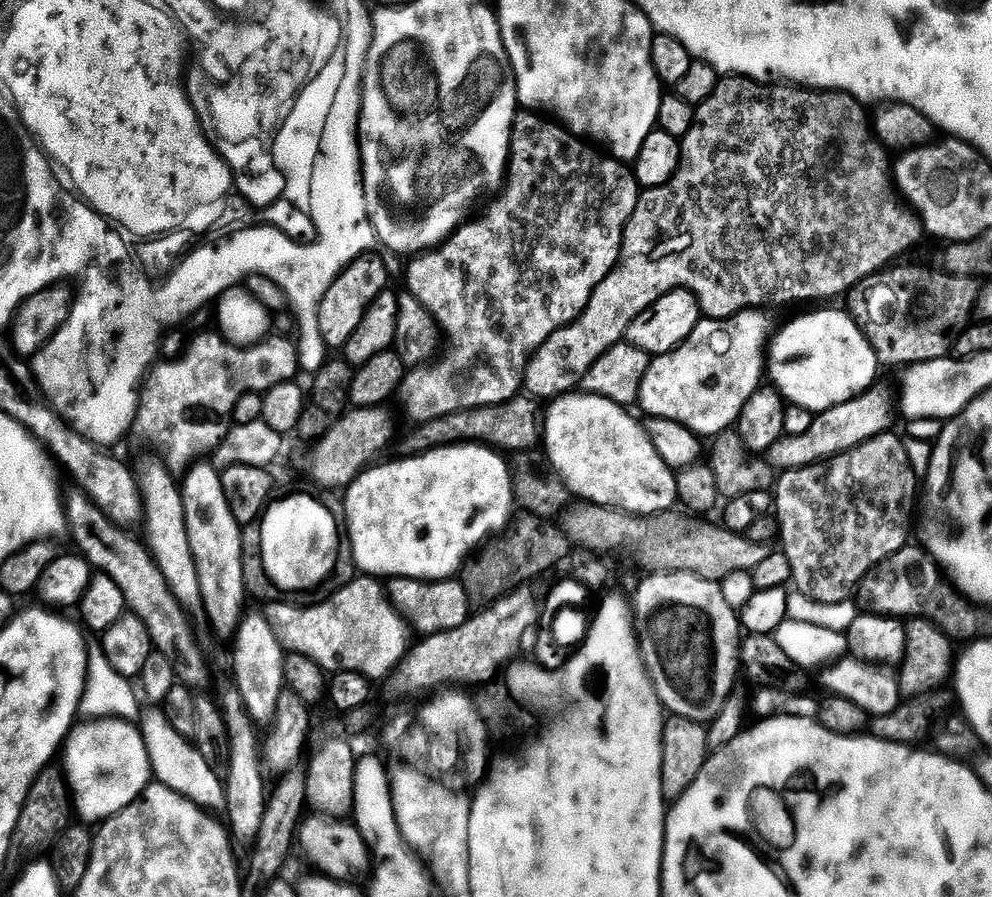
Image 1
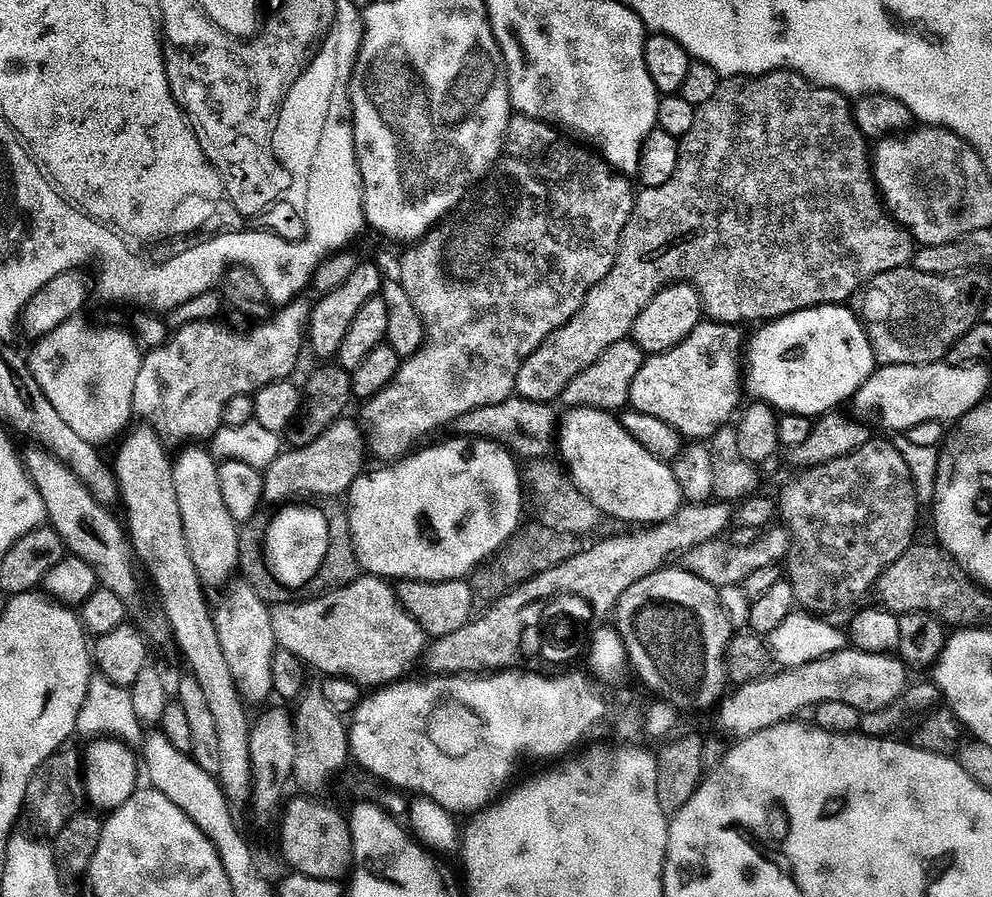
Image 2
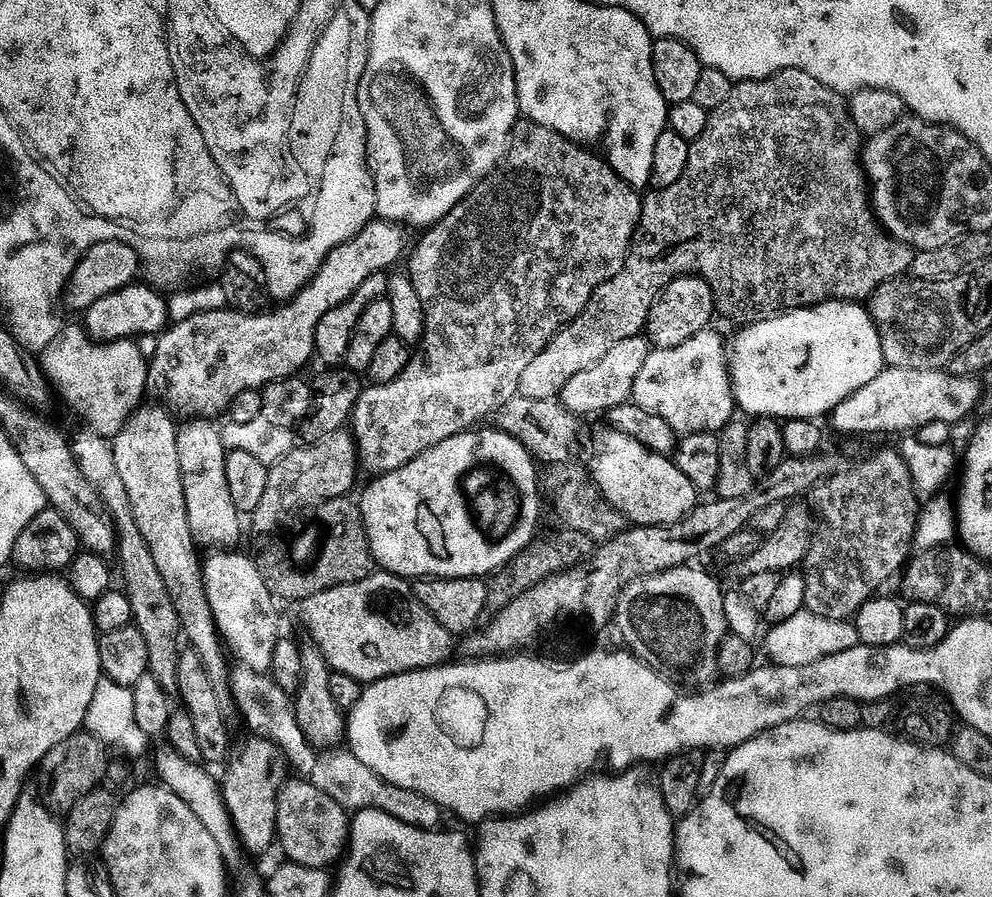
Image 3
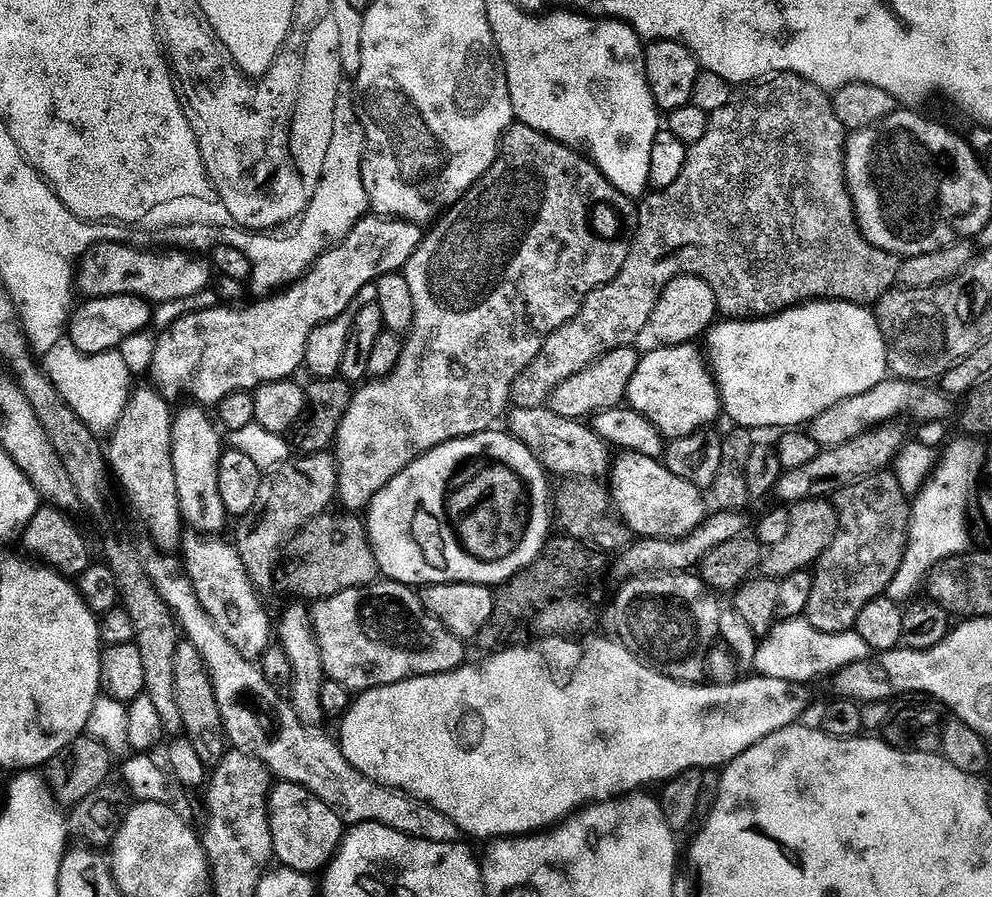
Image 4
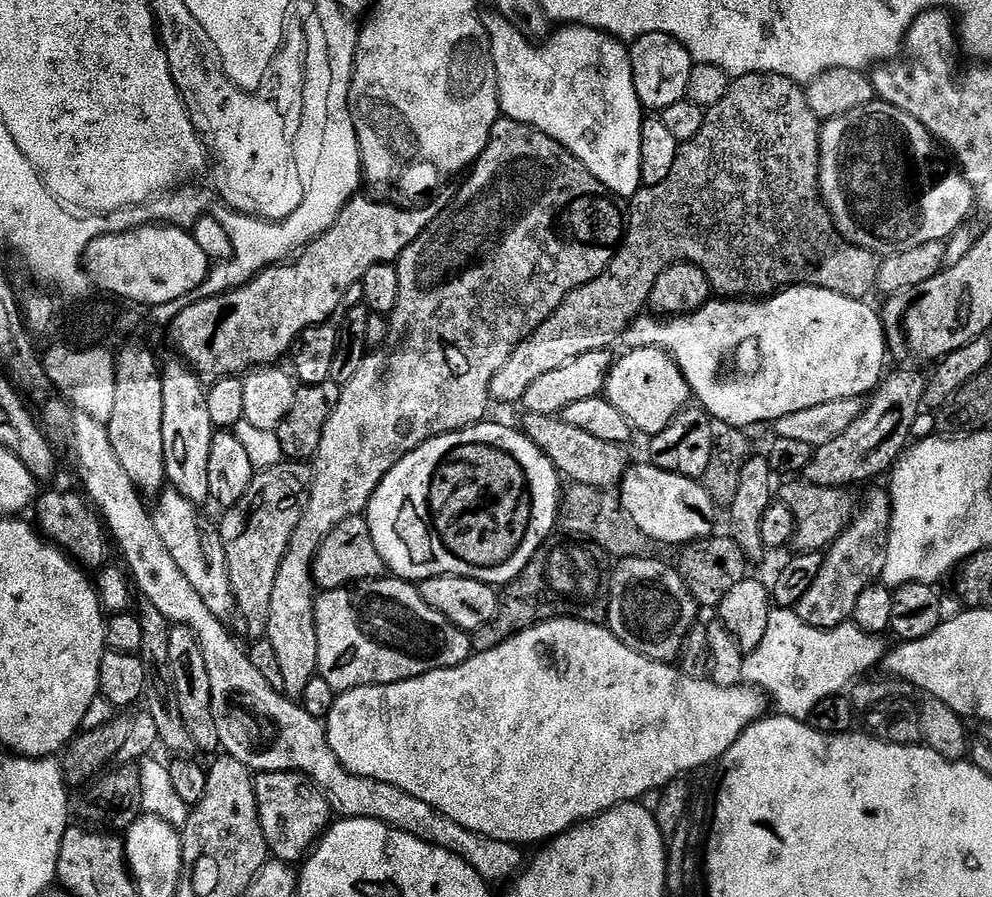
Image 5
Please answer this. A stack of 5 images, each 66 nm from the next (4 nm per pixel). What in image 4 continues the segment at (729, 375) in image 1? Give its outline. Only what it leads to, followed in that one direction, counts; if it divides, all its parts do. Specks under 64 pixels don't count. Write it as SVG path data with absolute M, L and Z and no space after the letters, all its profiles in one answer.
M692 344L643 353L634 378L630 378L626 404L645 416L668 442L715 425L716 415L719 417L722 412L720 390L706 363L705 353Z

